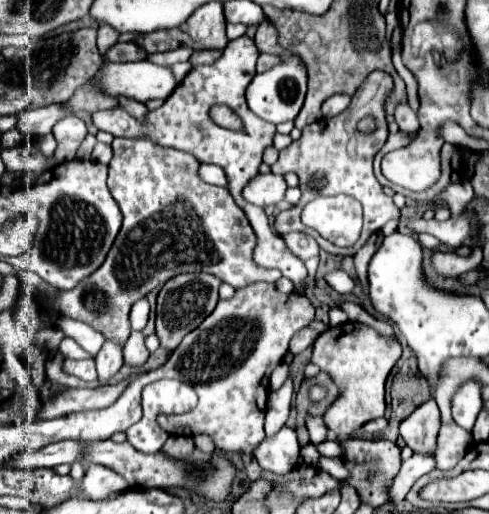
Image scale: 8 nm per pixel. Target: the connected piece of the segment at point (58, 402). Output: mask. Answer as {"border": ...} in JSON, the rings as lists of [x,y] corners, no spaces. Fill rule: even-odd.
{"border":[[[131,379],[119,385],[105,385],[95,389],[67,389],[63,393],[57,393],[41,403],[37,419],[55,419],[55,417],[65,417],[69,413],[105,409],[113,405],[113,401],[117,401],[117,397],[123,393],[127,383],[131,383]]]}

